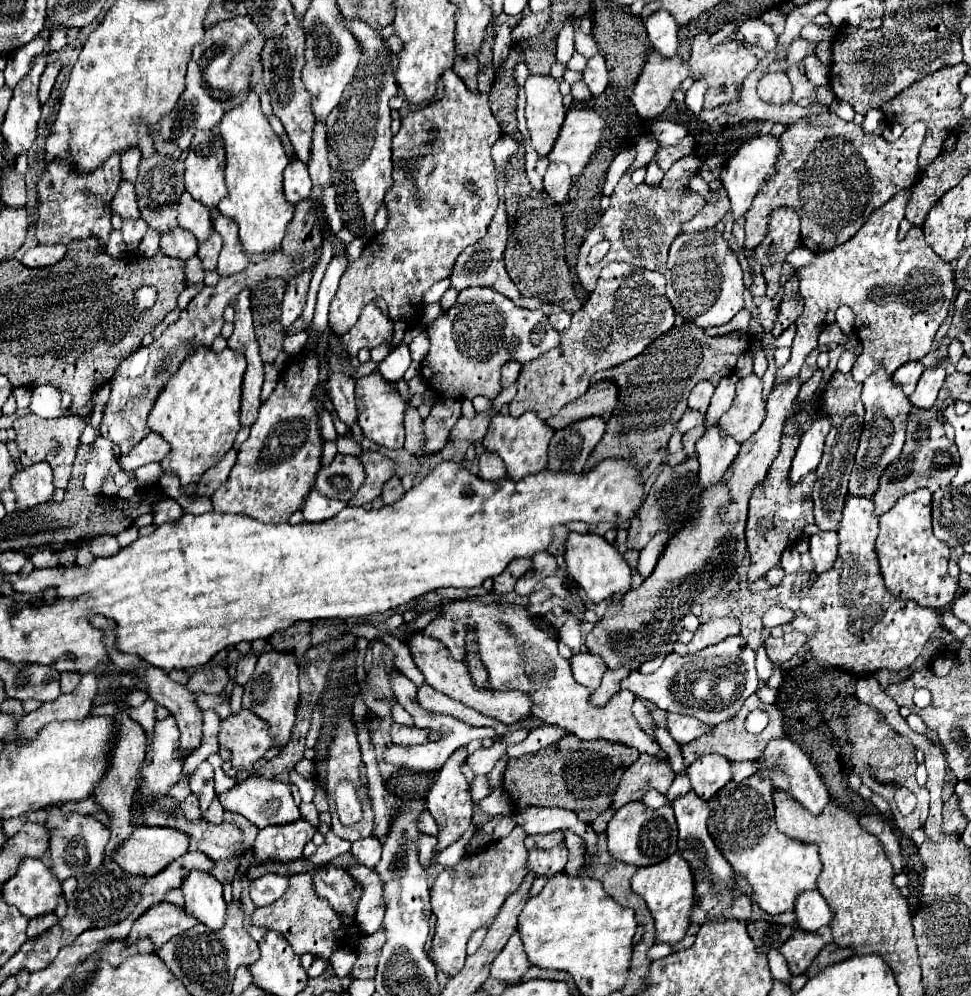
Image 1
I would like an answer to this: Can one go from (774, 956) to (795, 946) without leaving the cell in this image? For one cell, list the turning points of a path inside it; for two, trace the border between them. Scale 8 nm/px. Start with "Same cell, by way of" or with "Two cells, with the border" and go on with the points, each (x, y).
Two cells, with the border (780, 950), (780, 953), (784, 956), (784, 959), (788, 964), (788, 969), (790, 970), (790, 973), (793, 976)

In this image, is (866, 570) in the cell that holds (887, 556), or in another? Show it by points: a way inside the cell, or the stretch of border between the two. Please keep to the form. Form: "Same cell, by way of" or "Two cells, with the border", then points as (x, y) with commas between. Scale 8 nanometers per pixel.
Two cells, with the border (879, 518), (879, 535), (875, 542), (877, 566), (880, 568), (881, 580), (884, 582), (885, 590), (888, 590), (893, 598), (897, 598)

